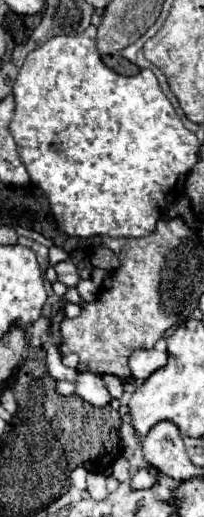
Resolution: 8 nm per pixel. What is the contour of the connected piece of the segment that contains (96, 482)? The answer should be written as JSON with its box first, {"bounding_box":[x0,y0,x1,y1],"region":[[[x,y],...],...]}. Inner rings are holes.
{"bounding_box":[87,474,109,500],"region":[[[89,474],[87,478],[87,492],[91,494],[91,498],[95,500],[105,500],[109,496],[107,488],[105,488],[105,476],[103,474]]]}

